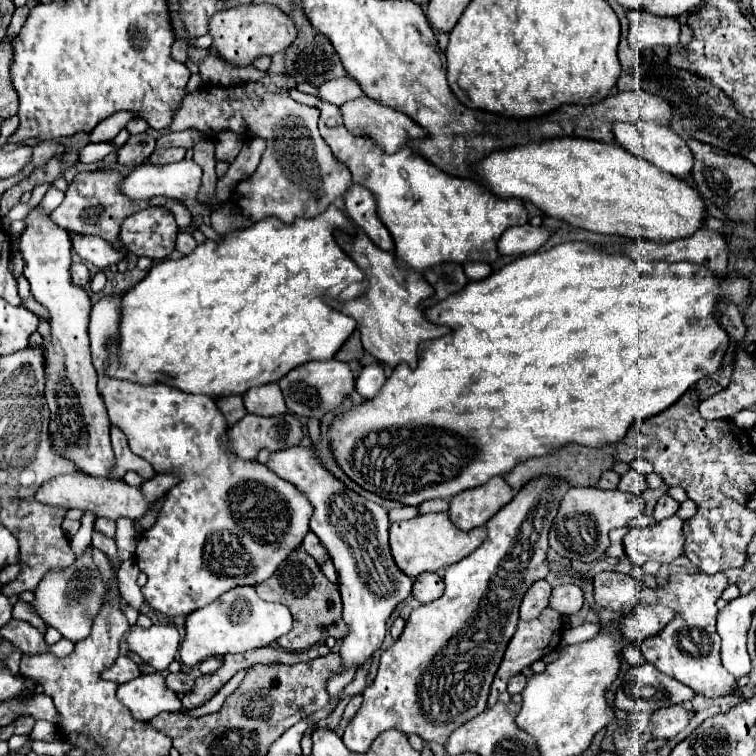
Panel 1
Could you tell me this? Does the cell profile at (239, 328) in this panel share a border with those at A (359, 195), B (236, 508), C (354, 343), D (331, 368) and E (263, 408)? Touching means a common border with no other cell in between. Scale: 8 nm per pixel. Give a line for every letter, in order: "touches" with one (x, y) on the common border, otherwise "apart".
A: touches (349, 218)
B: touches (153, 382)
C: touches (342, 342)
D: touches (302, 364)
E: touches (260, 385)

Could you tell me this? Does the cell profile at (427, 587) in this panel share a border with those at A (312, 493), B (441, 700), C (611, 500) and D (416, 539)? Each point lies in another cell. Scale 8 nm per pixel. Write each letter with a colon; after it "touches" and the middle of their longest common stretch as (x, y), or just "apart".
A: touches (411, 586)
B: touches (439, 597)
C: apart
D: touches (425, 571)

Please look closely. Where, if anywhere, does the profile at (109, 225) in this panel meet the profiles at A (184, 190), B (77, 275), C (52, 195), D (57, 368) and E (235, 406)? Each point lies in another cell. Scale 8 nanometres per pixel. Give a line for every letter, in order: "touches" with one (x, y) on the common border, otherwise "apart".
A: touches (126, 196)
B: apart
C: touches (58, 205)
D: touches (58, 224)
E: apart

